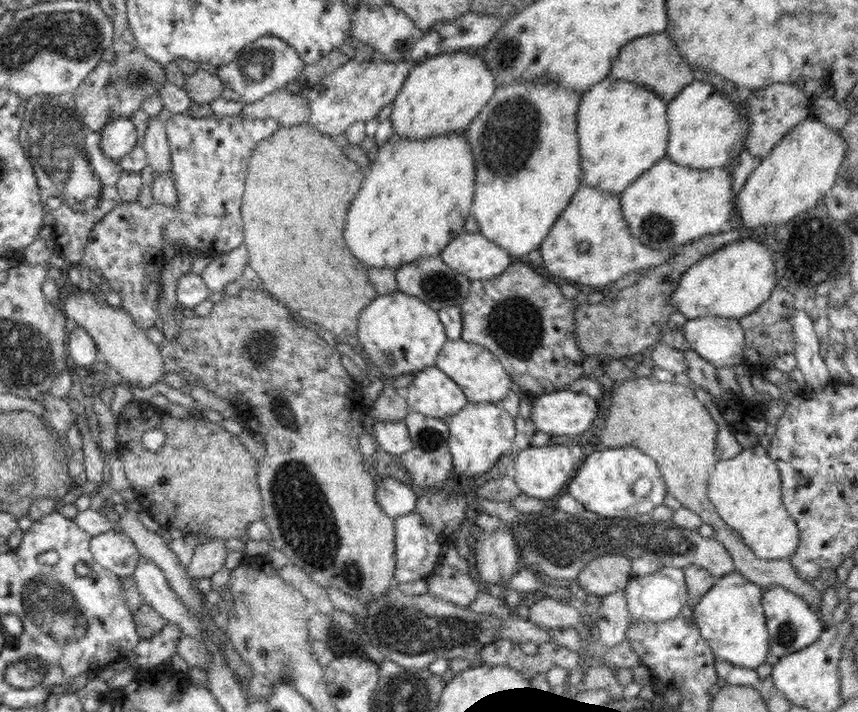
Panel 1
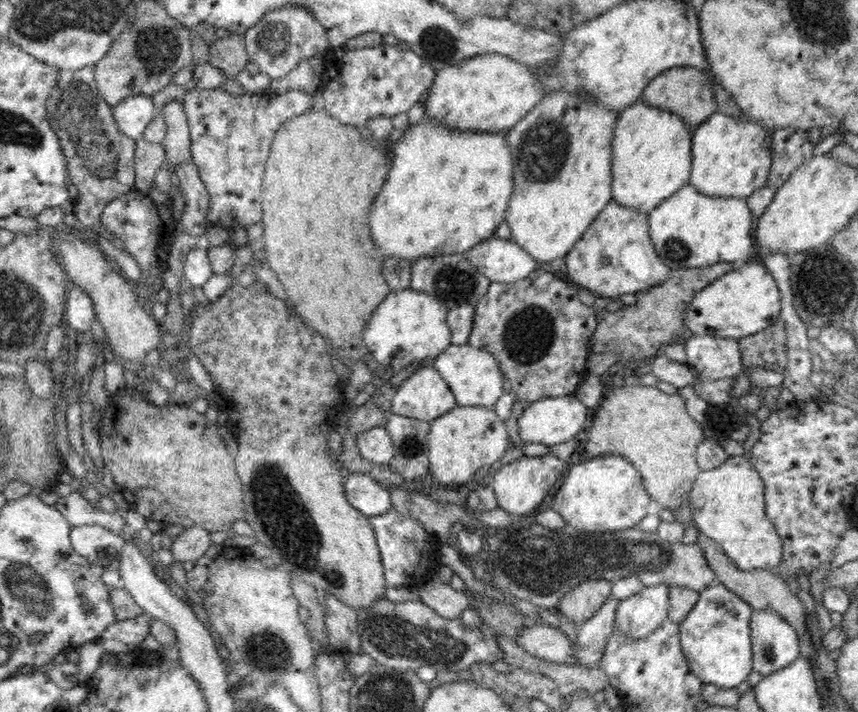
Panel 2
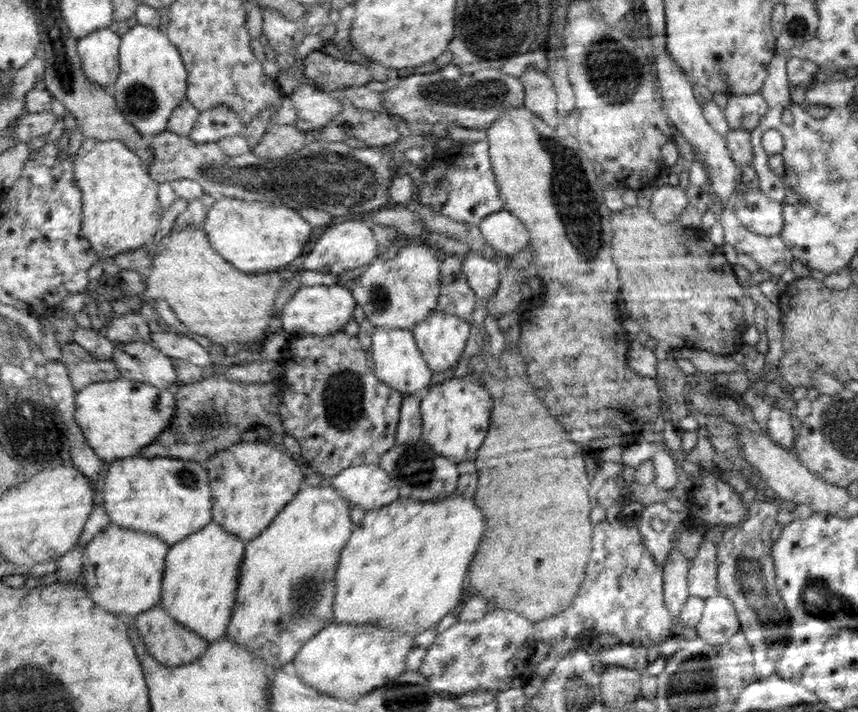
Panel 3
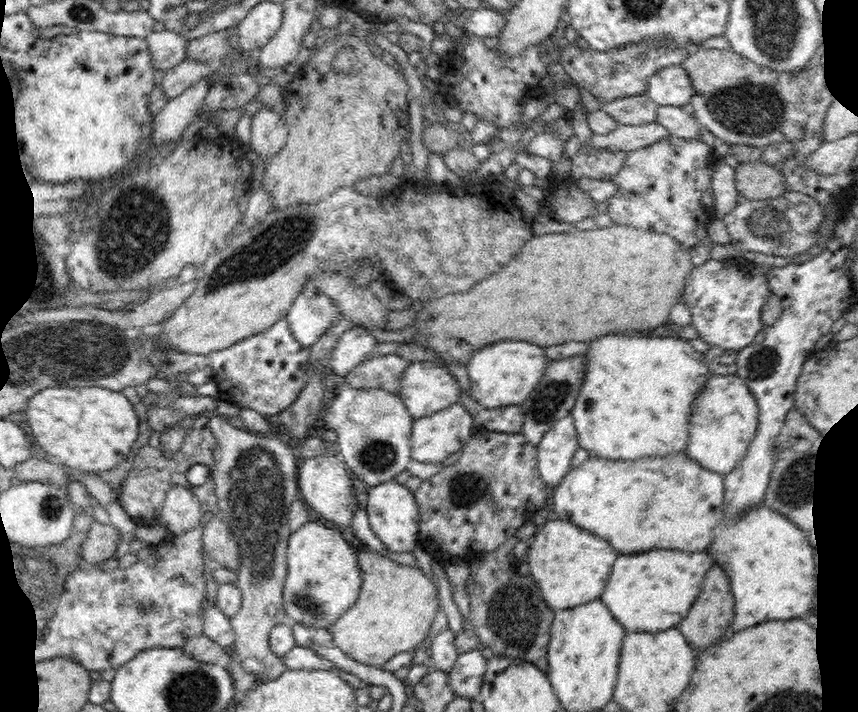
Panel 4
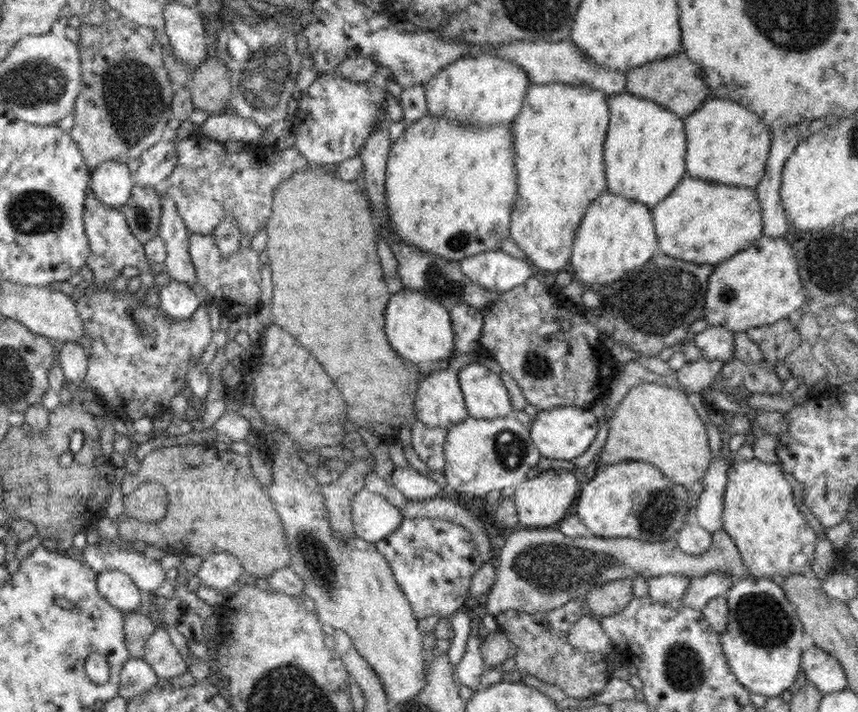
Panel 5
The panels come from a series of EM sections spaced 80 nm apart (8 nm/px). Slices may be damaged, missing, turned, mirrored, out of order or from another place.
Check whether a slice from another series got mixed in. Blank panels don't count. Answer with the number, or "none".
none

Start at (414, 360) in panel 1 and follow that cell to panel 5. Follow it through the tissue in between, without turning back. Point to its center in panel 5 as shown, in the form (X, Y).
(420, 330)

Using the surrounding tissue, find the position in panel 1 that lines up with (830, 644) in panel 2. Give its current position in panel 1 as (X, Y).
(852, 623)

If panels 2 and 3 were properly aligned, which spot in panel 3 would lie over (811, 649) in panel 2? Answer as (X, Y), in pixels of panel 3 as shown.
(66, 53)

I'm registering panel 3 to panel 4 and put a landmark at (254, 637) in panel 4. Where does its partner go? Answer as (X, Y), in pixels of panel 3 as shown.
(191, 166)

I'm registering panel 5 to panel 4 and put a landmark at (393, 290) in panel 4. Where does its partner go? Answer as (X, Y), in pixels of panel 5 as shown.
(347, 445)

